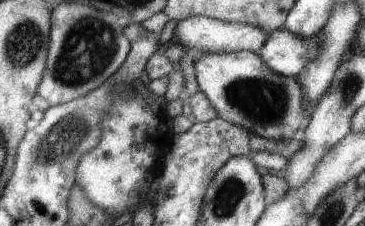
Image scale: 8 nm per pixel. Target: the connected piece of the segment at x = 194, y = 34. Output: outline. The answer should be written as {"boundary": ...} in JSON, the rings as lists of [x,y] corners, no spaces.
{"boundary":[[[191,16],[176,23],[172,32],[171,42],[178,45],[180,51],[190,55],[193,59],[197,59],[204,52],[212,54],[241,50],[259,52],[267,39],[267,31],[263,31],[257,26],[239,22],[226,22],[209,16]]]}

